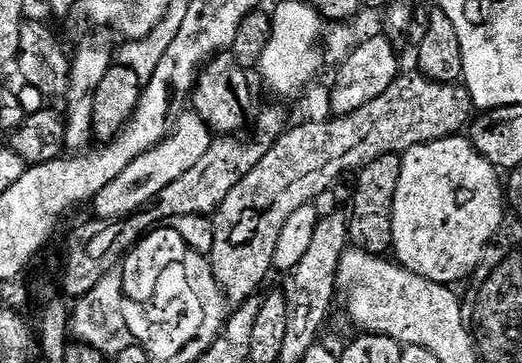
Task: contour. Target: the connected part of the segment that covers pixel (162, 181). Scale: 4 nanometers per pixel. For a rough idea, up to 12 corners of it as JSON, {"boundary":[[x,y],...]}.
{"boundary":[[183,113],[93,200],[94,217],[144,209],[185,176],[213,131]]}

